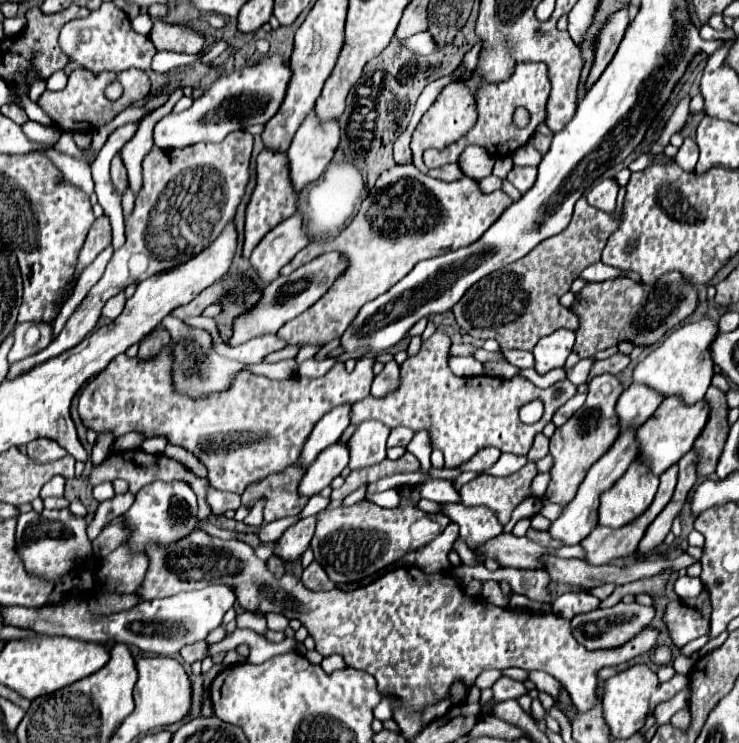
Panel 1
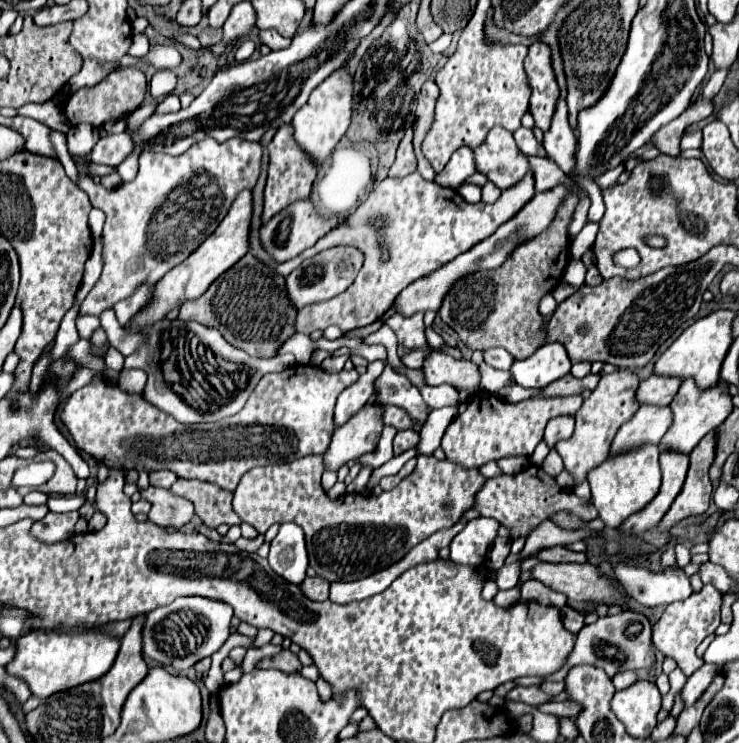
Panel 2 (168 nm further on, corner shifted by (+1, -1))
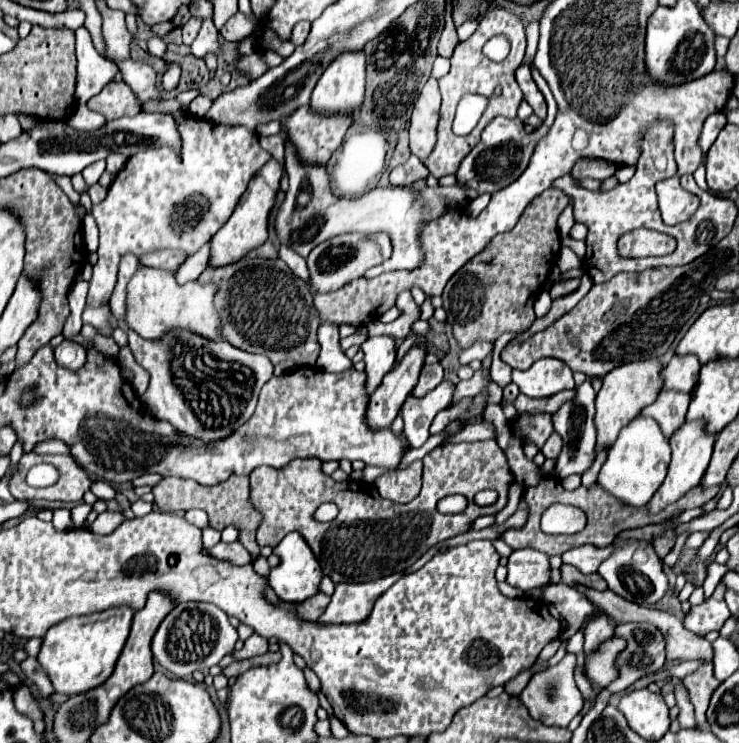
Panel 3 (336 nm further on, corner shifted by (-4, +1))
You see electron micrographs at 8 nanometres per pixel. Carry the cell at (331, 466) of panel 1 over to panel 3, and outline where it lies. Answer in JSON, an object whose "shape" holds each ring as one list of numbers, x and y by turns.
{"shape":[[412,347,406,357,382,379,380,387,370,395,370,403,366,407,366,425,370,429,390,429,392,421,400,413,404,399,418,381,424,357,424,347]]}

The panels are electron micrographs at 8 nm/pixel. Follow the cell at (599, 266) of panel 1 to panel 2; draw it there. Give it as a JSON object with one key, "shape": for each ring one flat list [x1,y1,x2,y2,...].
{"shape":[[569,261,569,267,565,267,565,275,561,279,573,287,581,287,585,283,585,273,587,267,583,265,583,261]]}

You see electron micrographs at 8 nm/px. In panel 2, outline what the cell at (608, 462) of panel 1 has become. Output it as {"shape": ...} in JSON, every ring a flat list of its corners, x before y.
{"shape":[[641,405,639,411,619,429,617,437,613,439,611,453,627,451,629,447,639,447,641,443,659,445,663,435,667,433,673,417,669,407,657,405]]}

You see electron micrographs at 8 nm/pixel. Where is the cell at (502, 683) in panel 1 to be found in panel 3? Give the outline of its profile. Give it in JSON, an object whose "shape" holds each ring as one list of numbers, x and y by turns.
{"shape":[[568,653,558,665,554,665,550,669,544,669,530,679,530,683,520,693,520,699,526,705,526,709,530,711,532,719,542,721,544,725,566,727,580,713,584,697,574,683,574,667,576,667,576,655]]}

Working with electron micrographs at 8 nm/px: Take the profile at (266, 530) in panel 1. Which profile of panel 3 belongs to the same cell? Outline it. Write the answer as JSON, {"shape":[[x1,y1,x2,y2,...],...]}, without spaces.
{"shape":[[220,541,216,547,210,549,210,553,214,553,216,557,230,557,230,561,238,561,238,565,244,565,246,561,252,559,252,555,244,549,240,541,234,541,234,543]]}

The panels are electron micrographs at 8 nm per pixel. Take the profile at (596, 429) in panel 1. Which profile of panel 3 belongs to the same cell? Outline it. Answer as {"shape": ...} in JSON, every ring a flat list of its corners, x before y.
{"shape":[[656,359,650,361,636,361,636,363,626,363,620,365,618,369,610,371,604,381,602,389,596,395,596,415,594,415,594,425,596,425,596,453,608,449,622,427,626,427,646,405,654,403,662,387,662,377,660,377,660,363]]}

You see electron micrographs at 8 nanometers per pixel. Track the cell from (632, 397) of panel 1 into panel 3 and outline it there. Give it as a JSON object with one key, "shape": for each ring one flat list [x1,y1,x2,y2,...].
{"shape":[[672,357,662,369,662,389,690,393,698,381,698,369,696,357]]}

